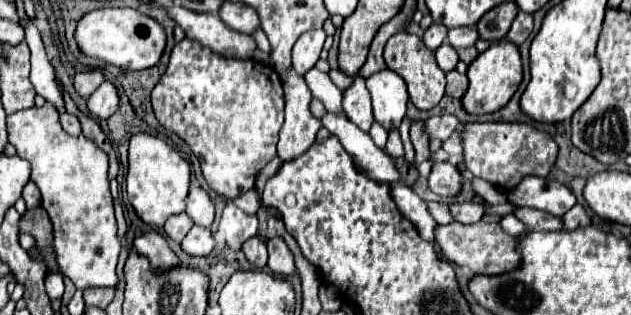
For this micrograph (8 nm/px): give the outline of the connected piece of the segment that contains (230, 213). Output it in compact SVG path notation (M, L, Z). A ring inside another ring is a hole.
M229 201L223 209L219 231L225 233L227 247L237 251L247 239L257 235L257 215L247 215L241 209L237 209L233 201Z

